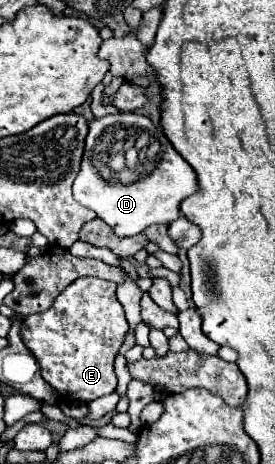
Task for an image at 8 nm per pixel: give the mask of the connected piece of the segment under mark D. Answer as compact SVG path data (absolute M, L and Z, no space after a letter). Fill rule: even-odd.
M117 112L117 114L109 114L103 118L95 118L89 124L89 134L87 134L87 144L85 144L85 152L83 152L83 160L81 160L81 170L73 182L73 196L79 204L87 206L89 210L93 210L103 222L107 222L113 232L117 232L119 236L135 236L141 234L147 226L151 224L171 224L175 218L181 216L179 212L179 204L195 194L199 190L197 184L197 174L195 170L187 164L181 154L169 144L169 140L165 138L165 134L161 132L161 128L153 126L153 122L147 116L135 114L135 112ZM117 128L141 128L147 130L151 134L151 148L161 148L159 152L155 152L155 168L149 176L133 182L133 184L109 184L101 174L97 174L95 164L93 164L93 150L99 142L107 140L107 134L111 130Z

